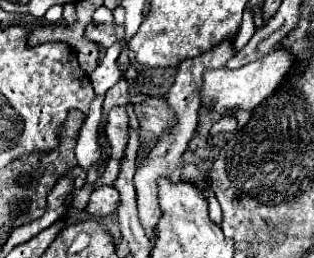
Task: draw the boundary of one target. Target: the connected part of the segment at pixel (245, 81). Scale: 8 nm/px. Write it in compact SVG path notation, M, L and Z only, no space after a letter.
M283 47L271 51L269 55L261 57L259 61L253 61L241 69L215 69L205 71L203 75L203 89L201 89L201 101L209 103L213 101L213 107L219 115L225 115L229 109L253 109L261 101L269 99L277 87L281 87L281 79L285 79L285 73L289 73L297 63L297 55L289 55Z

